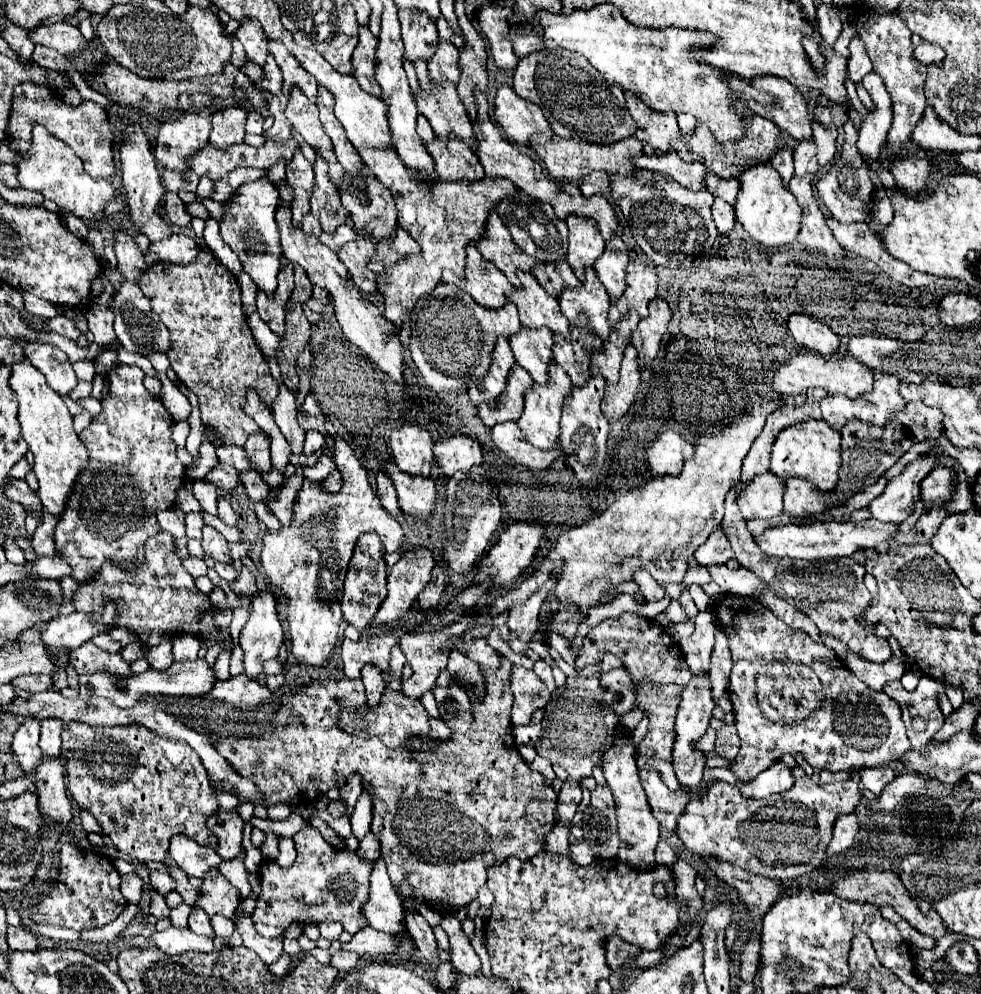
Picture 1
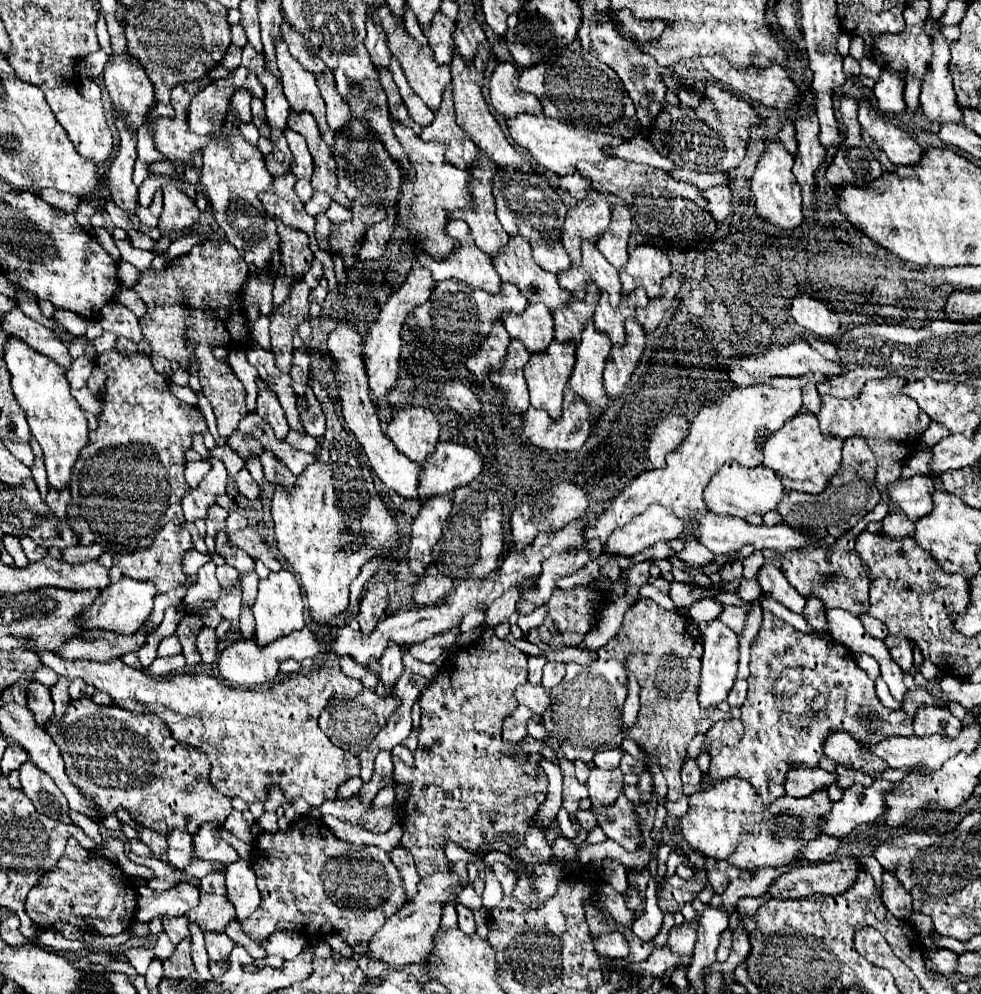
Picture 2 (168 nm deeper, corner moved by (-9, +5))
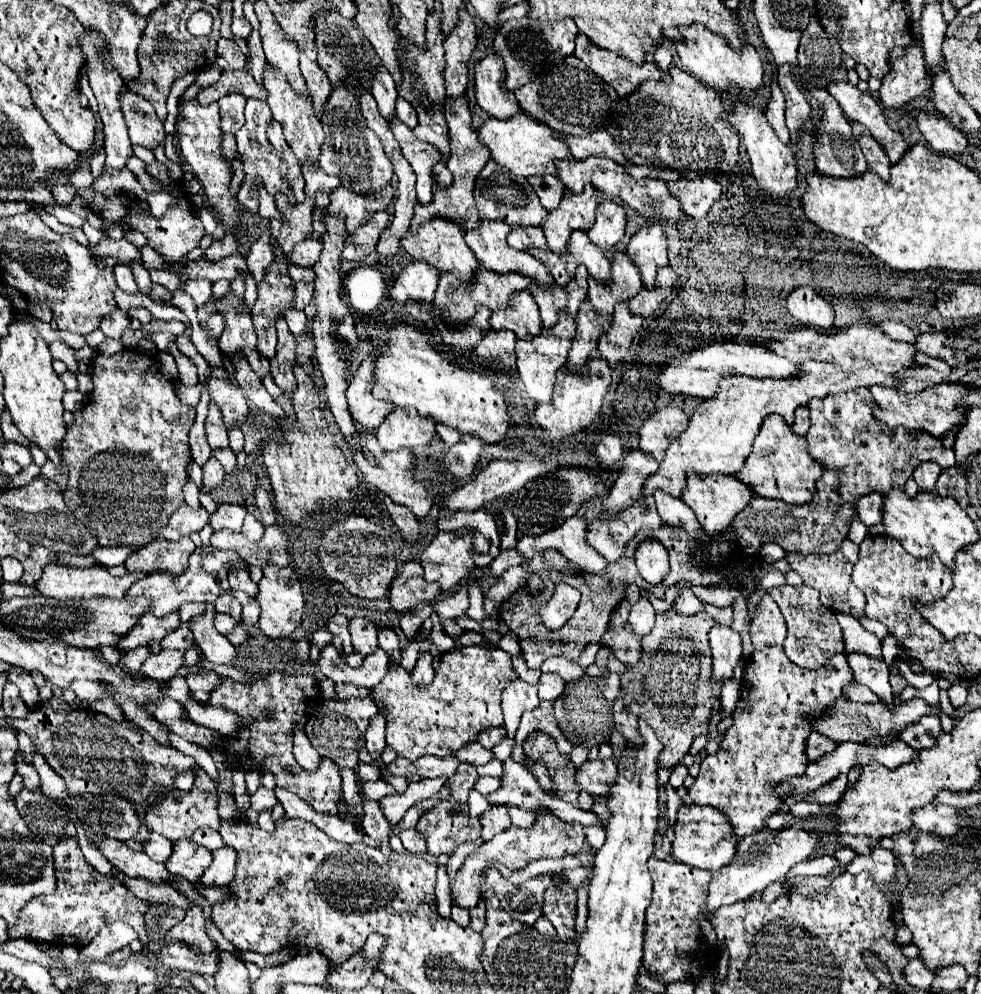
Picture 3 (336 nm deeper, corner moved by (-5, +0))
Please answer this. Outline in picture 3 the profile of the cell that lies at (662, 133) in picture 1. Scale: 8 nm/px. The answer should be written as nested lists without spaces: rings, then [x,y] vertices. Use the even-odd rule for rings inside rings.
[[[577,34],[575,38],[575,56],[587,64],[599,78],[603,78],[607,84],[611,84],[619,96],[629,96],[635,88],[639,88],[645,80],[653,78],[659,80],[659,68],[653,62],[645,64],[633,64],[631,60],[617,56],[609,50],[603,50],[591,42],[587,42],[587,36]]]

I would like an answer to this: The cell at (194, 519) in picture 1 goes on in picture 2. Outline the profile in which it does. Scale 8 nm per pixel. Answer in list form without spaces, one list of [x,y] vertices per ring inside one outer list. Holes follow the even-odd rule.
[[[217,503],[211,505],[207,511],[207,519],[205,519],[207,535],[215,537],[219,531],[225,531],[225,519],[227,519],[227,511],[221,509]]]

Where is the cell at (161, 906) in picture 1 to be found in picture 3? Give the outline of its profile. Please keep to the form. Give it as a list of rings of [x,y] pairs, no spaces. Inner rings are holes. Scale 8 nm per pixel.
[[[177,942],[167,944],[159,954],[159,962],[167,968],[187,970],[193,974],[207,974],[207,976],[213,976],[217,972],[217,962],[219,962],[217,958],[219,958],[219,952],[201,956],[187,944],[177,944]]]

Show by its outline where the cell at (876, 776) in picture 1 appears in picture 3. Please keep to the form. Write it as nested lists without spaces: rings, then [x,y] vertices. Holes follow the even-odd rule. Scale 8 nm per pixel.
[[[811,732],[811,736],[807,736],[807,760],[809,762],[819,760],[819,756],[831,752],[835,746],[837,744],[833,740],[829,740],[827,736],[817,734],[817,732]]]

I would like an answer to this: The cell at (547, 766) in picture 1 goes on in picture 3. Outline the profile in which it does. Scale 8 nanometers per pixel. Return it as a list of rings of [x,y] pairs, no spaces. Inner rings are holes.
[[[492,759],[483,766],[474,766],[478,774],[483,776],[491,776],[501,778],[503,771],[503,763],[498,759]]]

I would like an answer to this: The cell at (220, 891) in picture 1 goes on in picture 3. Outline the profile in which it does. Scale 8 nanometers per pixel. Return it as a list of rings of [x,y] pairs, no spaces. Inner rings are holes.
[[[193,906],[187,912],[185,920],[167,932],[165,942],[183,942],[203,954],[209,954],[215,950],[213,942],[205,934],[205,918],[203,918],[203,912],[199,910],[199,906]]]

